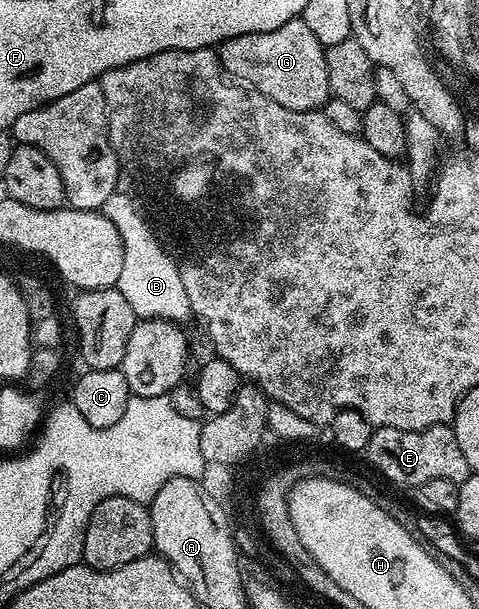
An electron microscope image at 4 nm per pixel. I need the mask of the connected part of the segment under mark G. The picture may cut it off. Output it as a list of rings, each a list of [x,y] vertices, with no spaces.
[[[300,18],[284,22],[276,30],[228,38],[217,45],[216,51],[221,71],[227,77],[272,98],[272,102],[280,102],[288,110],[312,112],[331,99],[326,49]]]

